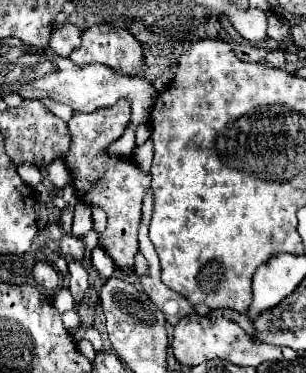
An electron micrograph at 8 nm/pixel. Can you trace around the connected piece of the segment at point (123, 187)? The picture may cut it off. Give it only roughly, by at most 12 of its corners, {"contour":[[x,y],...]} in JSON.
{"contour":[[131,105],[73,113],[79,197],[107,213],[103,251],[133,271],[141,201],[151,177],[109,157]]}

